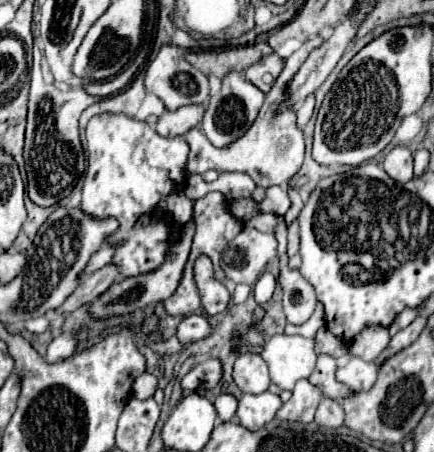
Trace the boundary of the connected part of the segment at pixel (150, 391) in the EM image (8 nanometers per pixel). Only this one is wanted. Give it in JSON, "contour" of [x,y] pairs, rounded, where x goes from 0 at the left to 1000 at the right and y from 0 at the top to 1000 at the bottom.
{"contour":[[[329,823],[306,845],[302,876],[306,881],[320,881],[320,885],[339,885],[339,881],[348,881],[357,872],[357,858],[362,858],[362,836],[353,827],[343,827],[343,823]]]}

